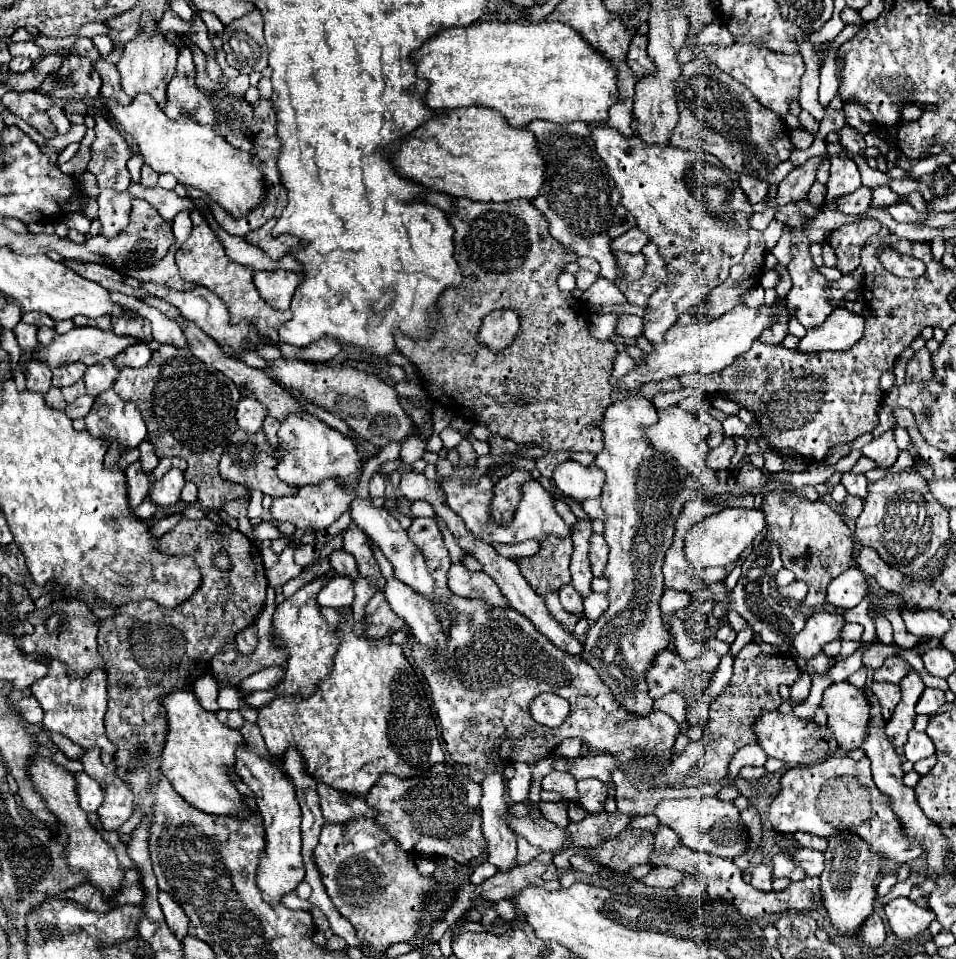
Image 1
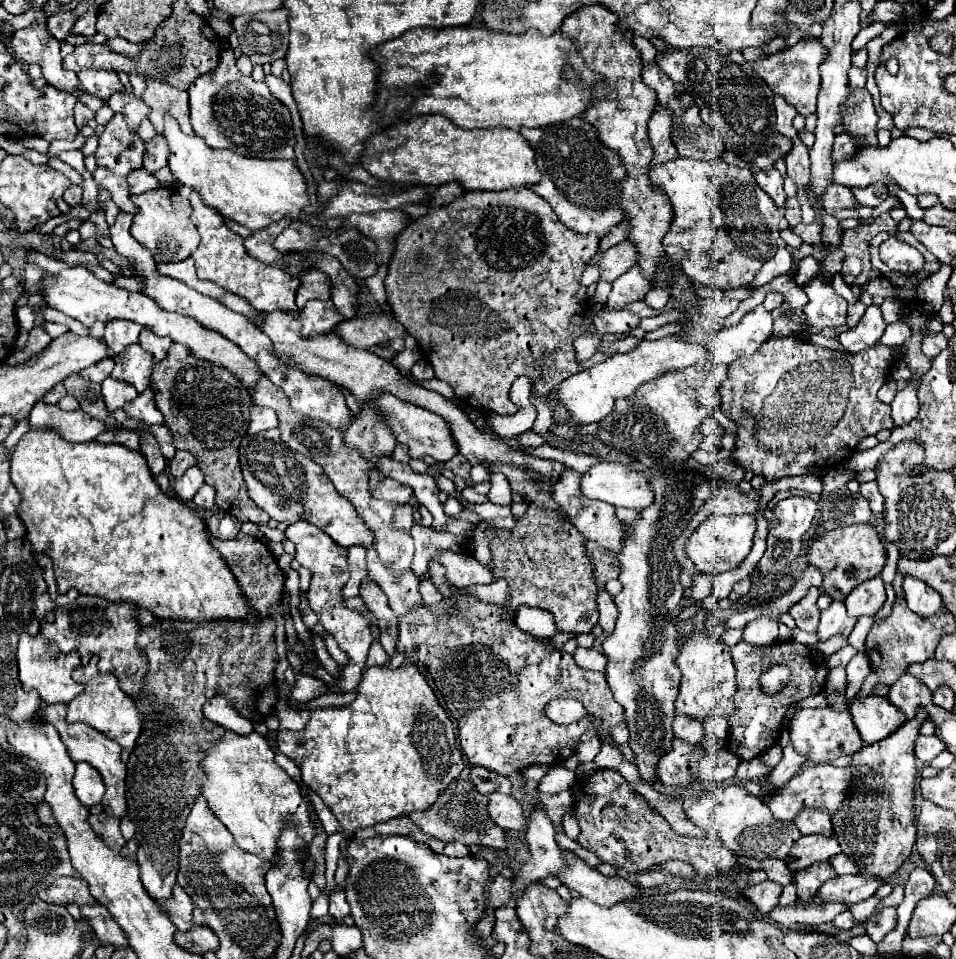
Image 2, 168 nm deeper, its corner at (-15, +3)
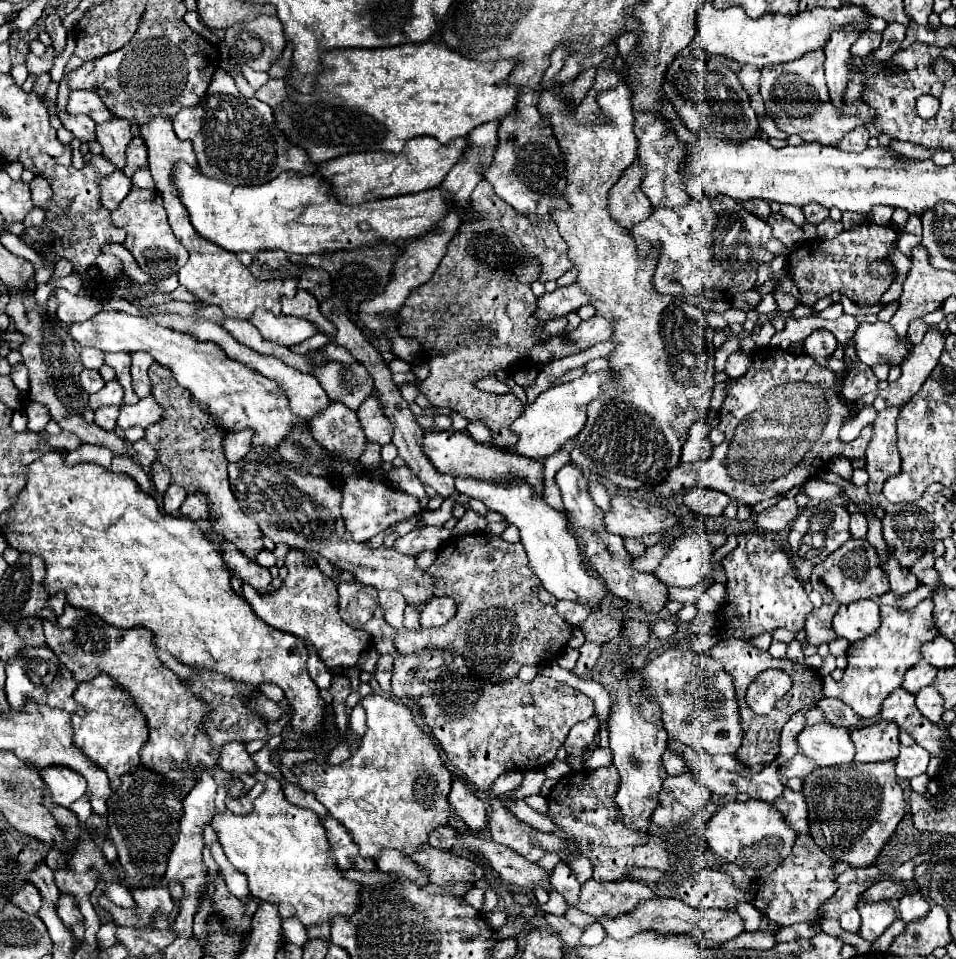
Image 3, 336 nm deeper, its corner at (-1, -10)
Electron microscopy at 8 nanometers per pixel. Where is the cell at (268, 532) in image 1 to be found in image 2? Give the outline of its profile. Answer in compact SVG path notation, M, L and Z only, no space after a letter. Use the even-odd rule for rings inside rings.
M304 520L290 524L284 534L288 540L296 544L296 560L314 572L312 584L310 584L310 608L316 612L326 632L334 636L338 646L348 654L348 664L340 666L340 674L336 676L336 692L338 694L354 692L360 684L360 676L366 666L366 656L368 656L368 646L372 644L372 634L368 628L368 620L356 610L346 608L342 602L342 588L350 578L348 550L344 550L342 546L336 546L336 542L328 538L328 534L324 534L320 528Z

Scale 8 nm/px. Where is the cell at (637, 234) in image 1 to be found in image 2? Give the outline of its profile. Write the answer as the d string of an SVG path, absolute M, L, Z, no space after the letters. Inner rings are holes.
M624 240L612 248L608 248L600 260L600 270L602 276L600 280L606 282L614 282L618 276L622 276L630 266L634 266L638 262L640 254L636 250L636 246L632 246L630 240Z

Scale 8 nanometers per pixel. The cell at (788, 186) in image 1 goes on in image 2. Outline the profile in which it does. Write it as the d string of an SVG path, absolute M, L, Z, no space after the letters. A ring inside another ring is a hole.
M840 134L840 136L836 138L836 142L834 142L834 152L832 152L834 162L848 158L852 152L854 152L854 148L852 148L852 138L850 138L848 134Z

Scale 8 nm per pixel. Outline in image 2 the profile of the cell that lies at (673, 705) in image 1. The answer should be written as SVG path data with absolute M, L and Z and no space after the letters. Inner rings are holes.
M676 712L674 716L674 736L684 738L688 742L700 742L704 736L704 728L702 722L698 722L696 718L684 716L680 712Z

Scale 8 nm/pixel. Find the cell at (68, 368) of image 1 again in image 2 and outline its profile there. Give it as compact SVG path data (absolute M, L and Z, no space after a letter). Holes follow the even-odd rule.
M104 358L104 362L98 362L96 366L90 366L88 370L82 370L80 376L84 380L90 380L90 382L102 382L104 378L110 376L112 366L114 366L114 360L112 358Z

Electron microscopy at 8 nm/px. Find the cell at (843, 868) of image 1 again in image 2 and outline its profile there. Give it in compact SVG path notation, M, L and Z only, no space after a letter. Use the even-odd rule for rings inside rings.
M918 710L916 718L906 720L904 726L896 730L896 734L890 734L888 738L884 738L884 742L864 746L860 752L856 752L854 764L860 770L874 768L878 776L864 778L864 782L856 786L852 802L844 810L840 810L836 818L832 818L832 826L842 852L856 862L860 876L886 882L912 852L916 840L916 826L912 814L916 788L914 742L926 718L926 710Z

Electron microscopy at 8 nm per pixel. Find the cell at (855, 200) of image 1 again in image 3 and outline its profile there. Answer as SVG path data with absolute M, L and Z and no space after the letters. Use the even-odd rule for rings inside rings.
M816 203L804 205L804 207L802 207L802 213L804 213L806 221L808 221L808 223L814 223L814 225L822 223L824 219L828 219L828 209L822 207L822 205L816 205Z

